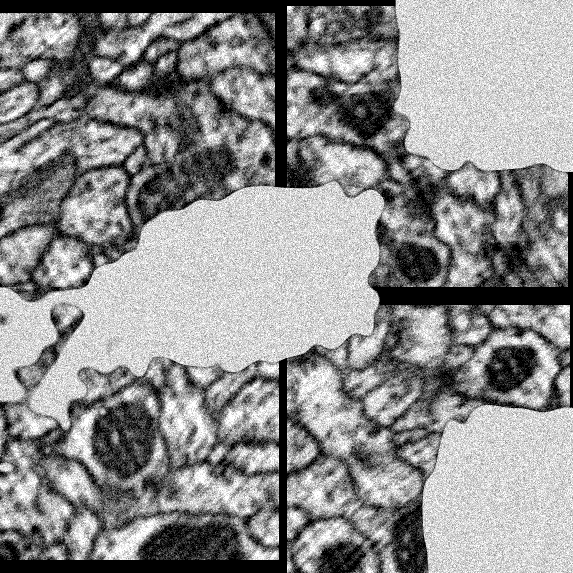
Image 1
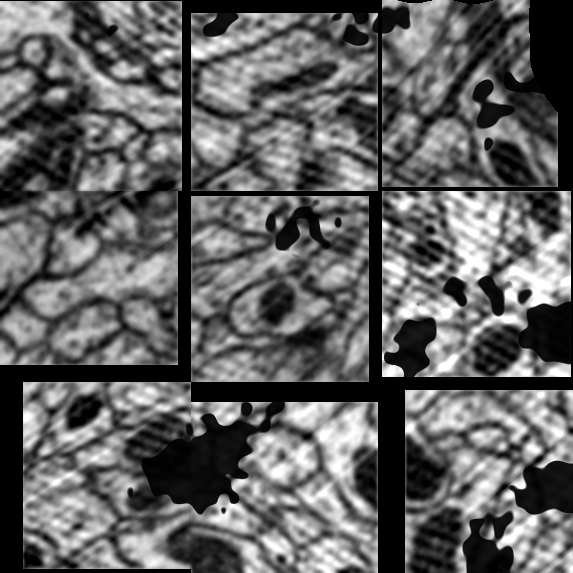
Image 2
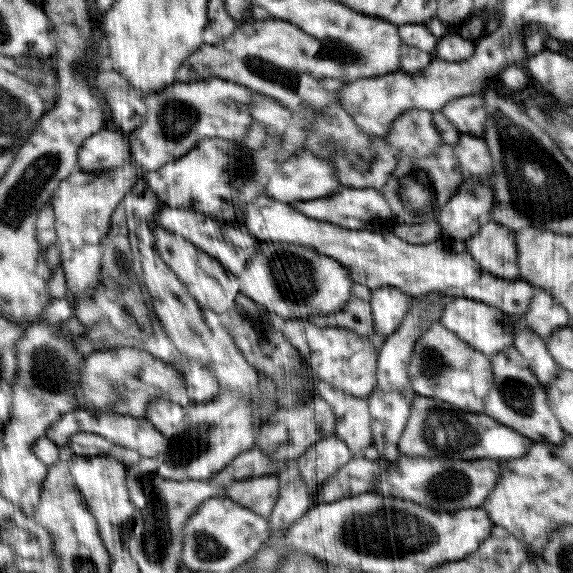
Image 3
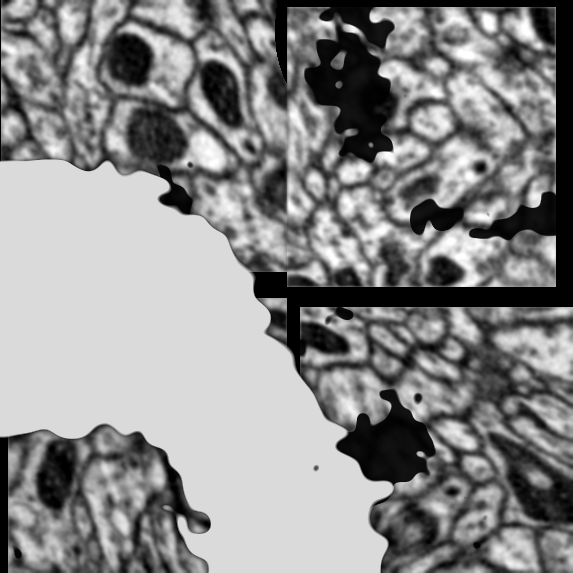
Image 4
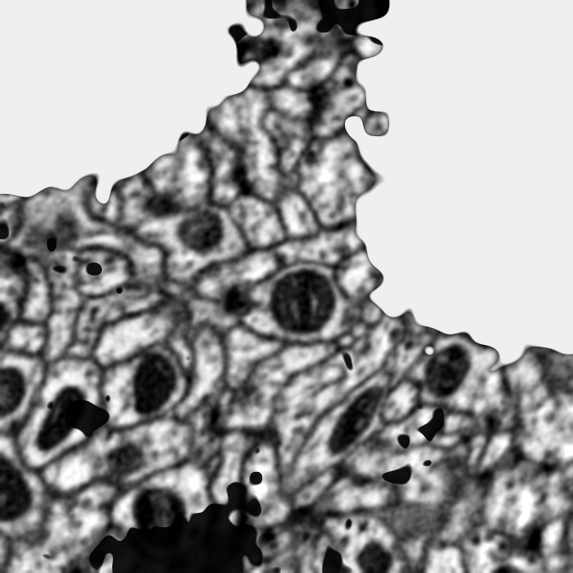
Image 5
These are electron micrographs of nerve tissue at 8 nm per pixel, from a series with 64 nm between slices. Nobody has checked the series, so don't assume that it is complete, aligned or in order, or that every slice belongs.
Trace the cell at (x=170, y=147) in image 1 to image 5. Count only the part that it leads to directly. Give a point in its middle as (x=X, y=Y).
(x=175, y=168)

